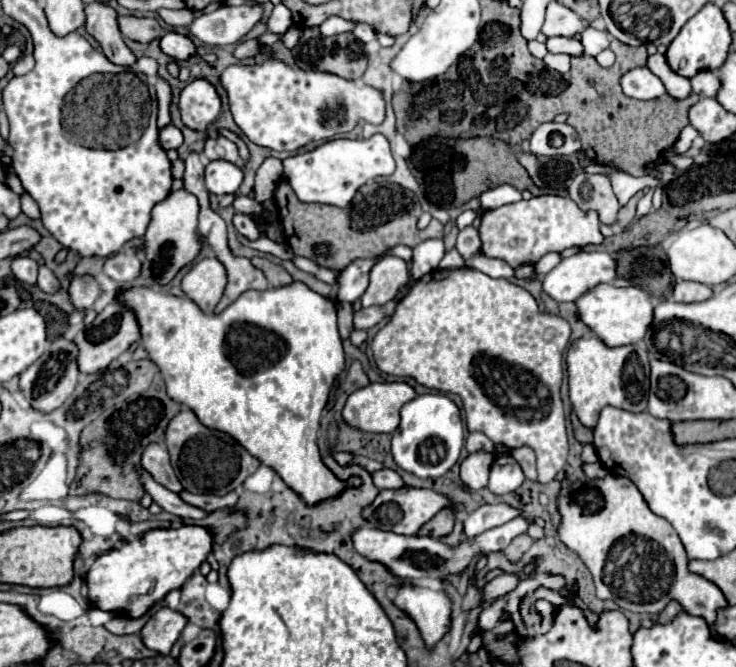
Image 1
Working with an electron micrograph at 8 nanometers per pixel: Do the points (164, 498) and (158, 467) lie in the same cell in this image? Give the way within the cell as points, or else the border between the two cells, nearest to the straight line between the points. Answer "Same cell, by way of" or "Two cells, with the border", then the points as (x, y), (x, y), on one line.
Two cells, with the border (142, 468), (148, 471), (157, 483), (166, 487), (169, 491), (179, 494)

